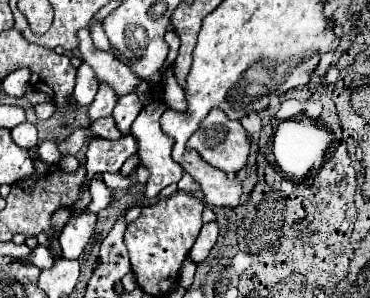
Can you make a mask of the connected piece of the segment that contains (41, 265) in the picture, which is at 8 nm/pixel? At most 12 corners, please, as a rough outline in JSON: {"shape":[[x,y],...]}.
{"shape":[[36,247],[20,263],[50,269],[54,259],[46,247]]}

